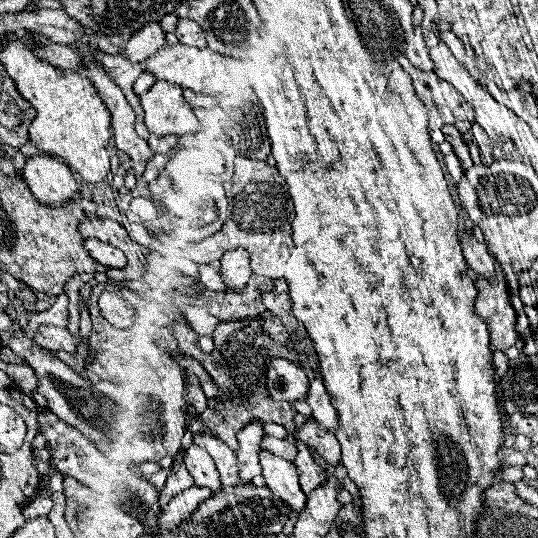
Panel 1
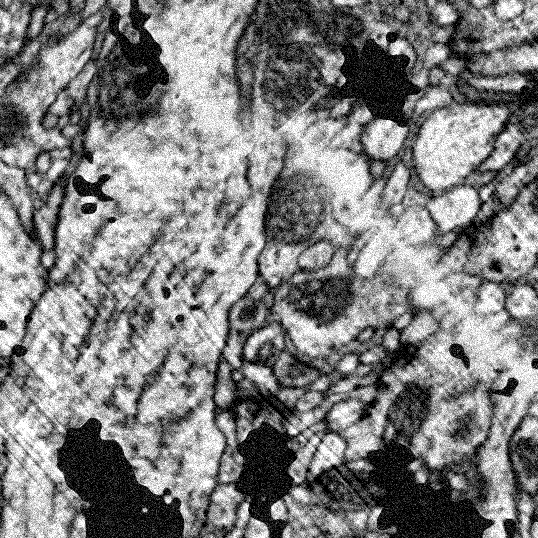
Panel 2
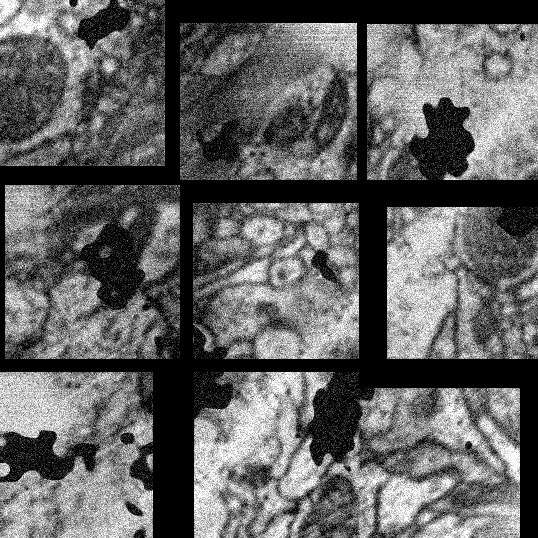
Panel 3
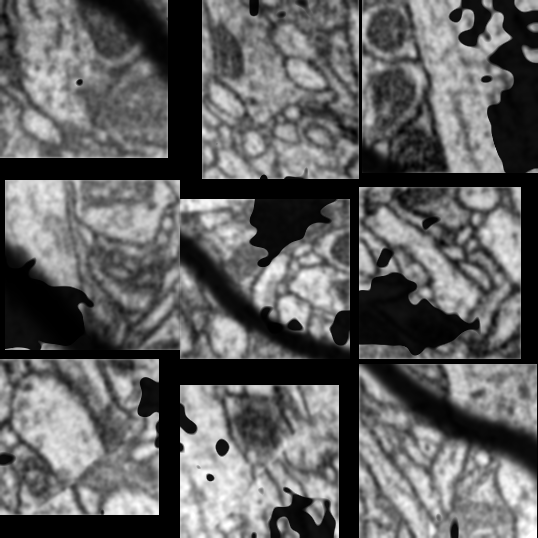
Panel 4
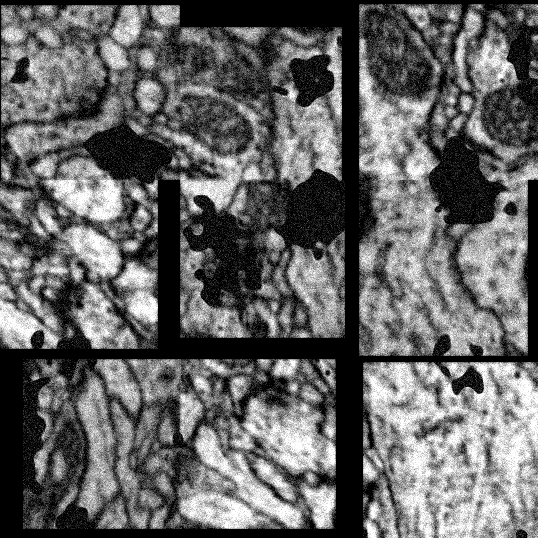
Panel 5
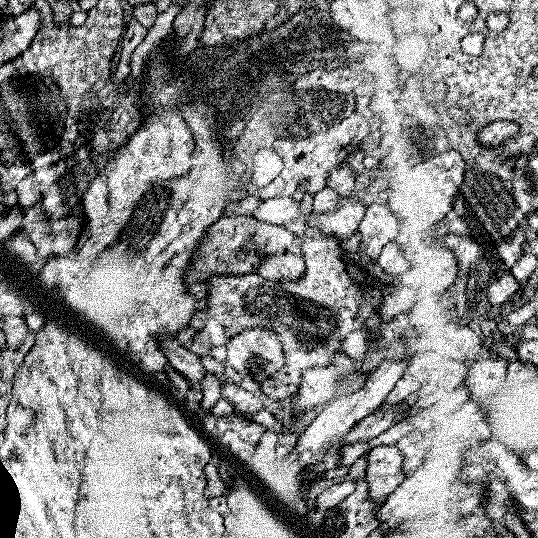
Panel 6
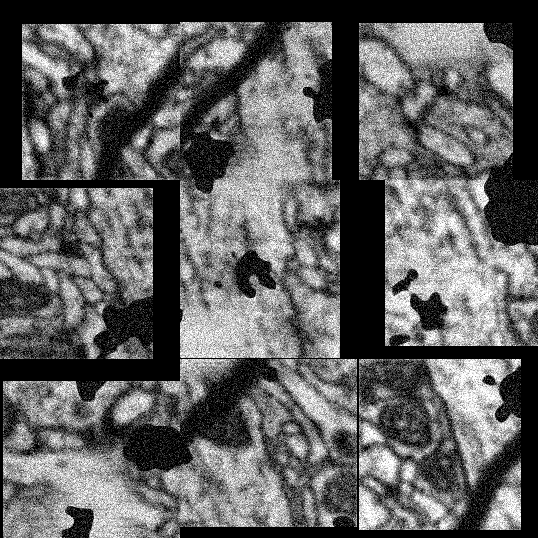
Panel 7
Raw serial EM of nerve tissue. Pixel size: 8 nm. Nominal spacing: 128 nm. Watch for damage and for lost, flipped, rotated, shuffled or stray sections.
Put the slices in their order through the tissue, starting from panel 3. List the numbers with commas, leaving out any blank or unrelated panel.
3, 6, 5, 2, 7, 1, 4

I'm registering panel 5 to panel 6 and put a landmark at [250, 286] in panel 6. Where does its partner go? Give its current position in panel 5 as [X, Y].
[263, 244]

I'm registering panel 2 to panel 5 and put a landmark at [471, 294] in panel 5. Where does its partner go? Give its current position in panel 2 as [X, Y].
[37, 321]

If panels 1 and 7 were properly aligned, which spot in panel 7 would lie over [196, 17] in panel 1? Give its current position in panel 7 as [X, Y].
[370, 412]

